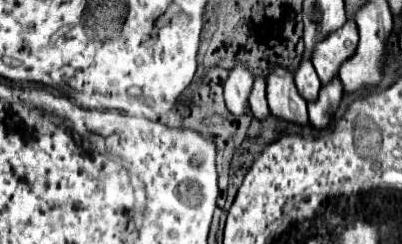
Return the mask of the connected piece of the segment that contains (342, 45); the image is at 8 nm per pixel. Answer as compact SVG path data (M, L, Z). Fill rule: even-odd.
M345 22L343 28L327 36L313 50L313 66L319 74L321 82L329 82L339 74L339 66L355 54L355 46L359 44L359 34L355 22Z

